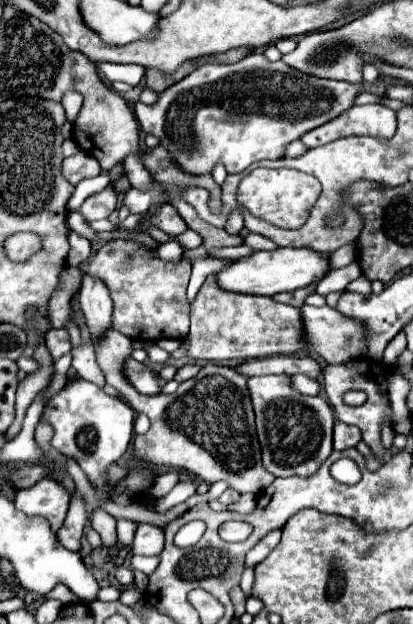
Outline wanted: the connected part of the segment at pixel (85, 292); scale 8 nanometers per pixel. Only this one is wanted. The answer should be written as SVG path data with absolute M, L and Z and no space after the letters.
M83 274L77 300L91 330L91 340L95 342L95 338L99 338L111 326L113 302L109 298L109 290L105 282L101 282L101 278Z

